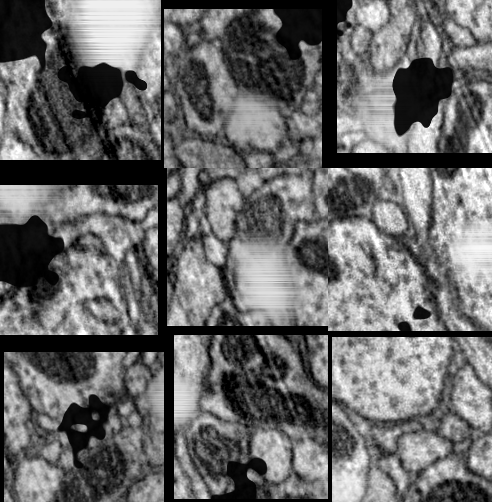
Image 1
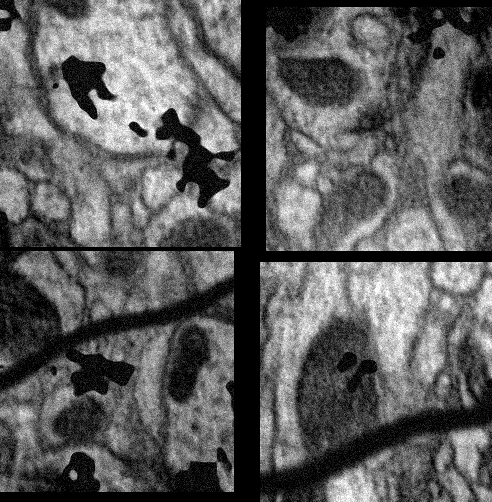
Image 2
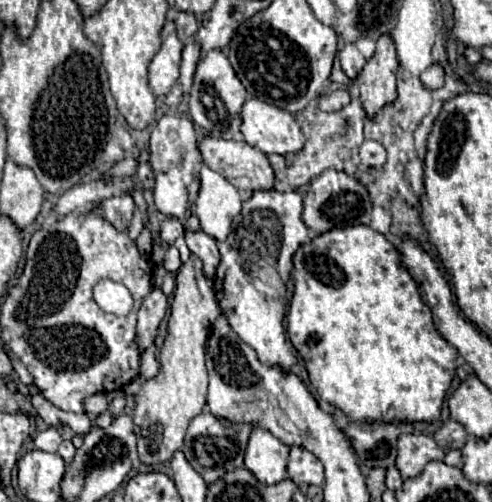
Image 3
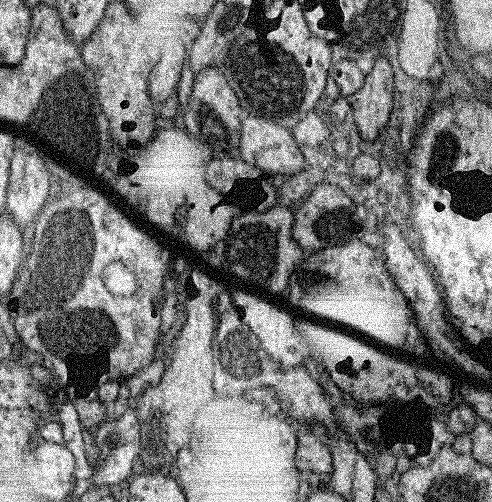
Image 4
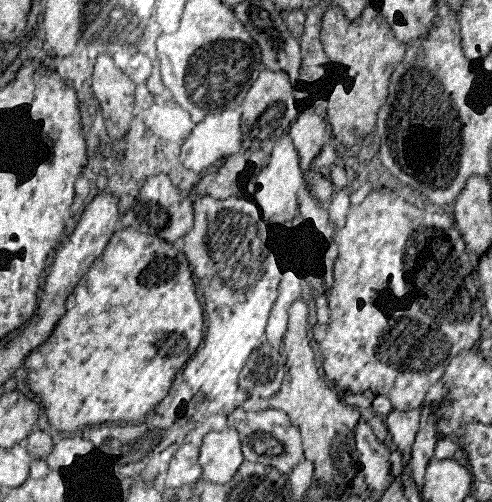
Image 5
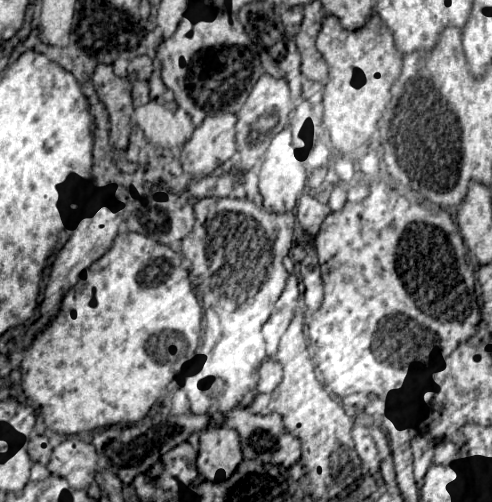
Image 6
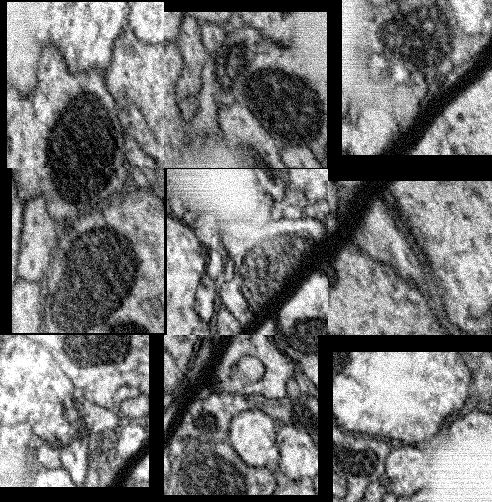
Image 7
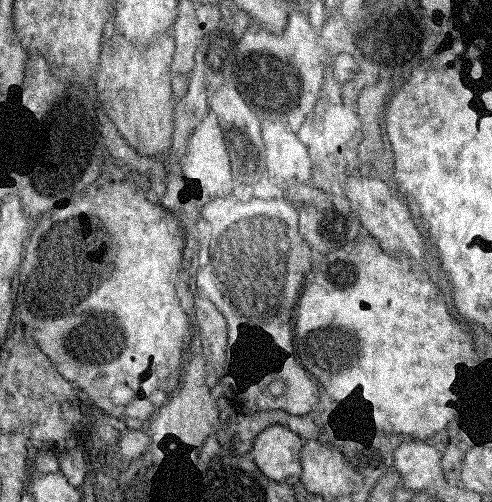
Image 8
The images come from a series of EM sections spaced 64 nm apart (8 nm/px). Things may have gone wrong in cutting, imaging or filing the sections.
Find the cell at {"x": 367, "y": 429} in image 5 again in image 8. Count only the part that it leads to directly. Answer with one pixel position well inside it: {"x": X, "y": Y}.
{"x": 134, "y": 443}

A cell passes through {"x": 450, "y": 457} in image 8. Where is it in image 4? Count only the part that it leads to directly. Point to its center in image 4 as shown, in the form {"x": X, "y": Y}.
{"x": 462, "y": 421}

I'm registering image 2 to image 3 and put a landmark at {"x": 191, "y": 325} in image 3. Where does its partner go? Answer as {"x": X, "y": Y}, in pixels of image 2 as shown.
{"x": 451, "y": 64}

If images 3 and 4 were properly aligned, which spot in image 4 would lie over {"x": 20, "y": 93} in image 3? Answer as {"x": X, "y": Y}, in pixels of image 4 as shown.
{"x": 11, "y": 112}

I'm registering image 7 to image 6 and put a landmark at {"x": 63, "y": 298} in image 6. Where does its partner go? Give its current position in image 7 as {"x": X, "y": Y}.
{"x": 417, "y": 304}

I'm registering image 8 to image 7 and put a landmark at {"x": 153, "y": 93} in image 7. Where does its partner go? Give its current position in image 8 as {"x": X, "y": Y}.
{"x": 138, "y": 85}

